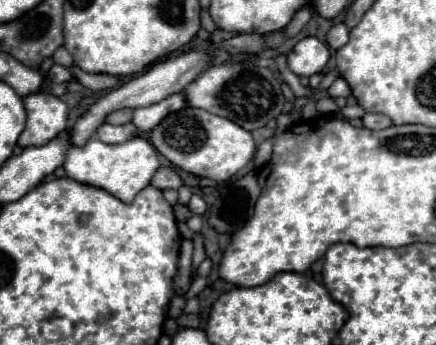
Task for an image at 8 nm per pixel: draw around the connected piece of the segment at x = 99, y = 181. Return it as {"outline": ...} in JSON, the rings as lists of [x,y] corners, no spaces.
{"outline":[[[139,136],[131,138],[125,144],[105,144],[101,140],[91,138],[83,146],[71,146],[67,150],[67,160],[63,164],[63,168],[71,180],[107,190],[109,194],[113,194],[115,198],[119,198],[127,204],[133,202],[133,198],[145,186],[149,186],[149,182],[159,166],[161,164],[157,158],[157,150],[153,148],[153,144],[149,140],[139,138]]]}

